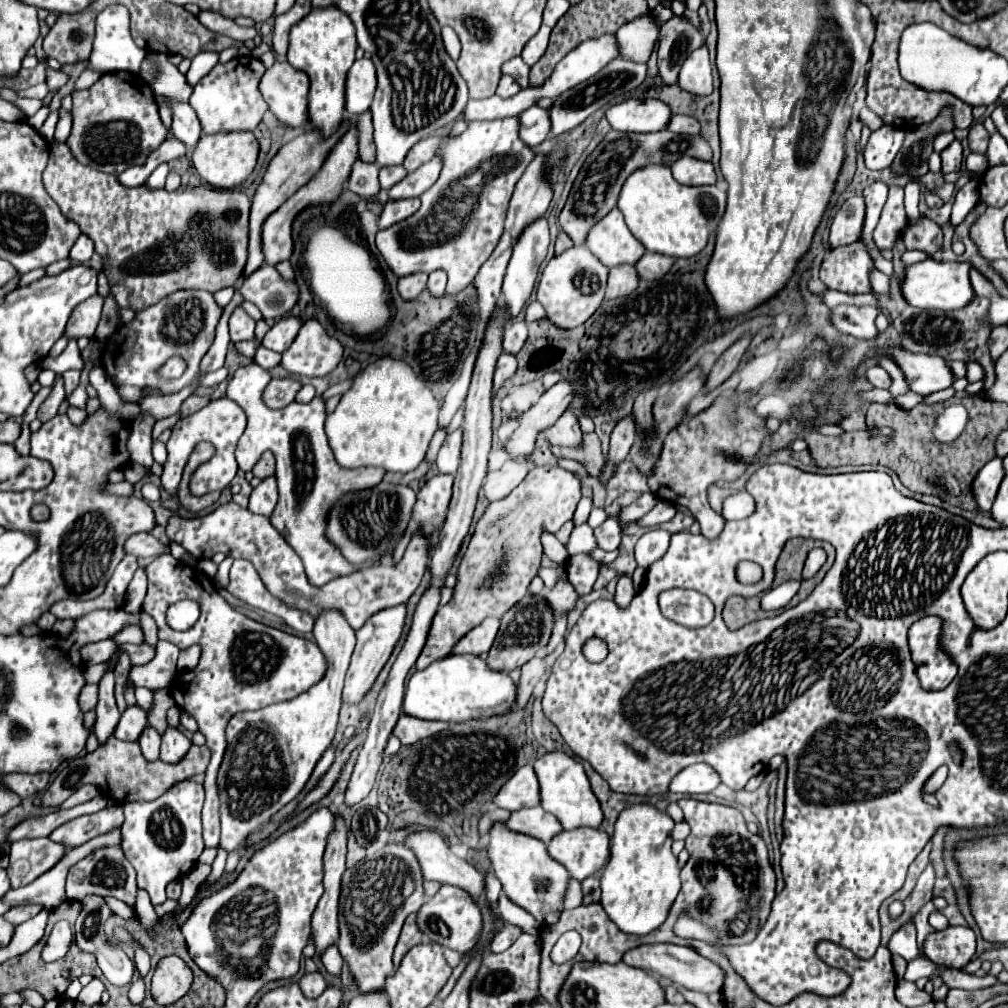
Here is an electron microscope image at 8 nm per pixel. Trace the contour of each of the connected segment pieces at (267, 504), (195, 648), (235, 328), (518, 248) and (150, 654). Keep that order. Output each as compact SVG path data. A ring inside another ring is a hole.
M267 477L267 479L261 481L259 487L253 489L253 493L249 497L249 511L255 513L255 515L271 517L275 505L277 505L277 485L275 485L275 477Z
M193 645L188 649L181 650L177 661L177 671L179 673L185 670L191 670L196 667L201 655L201 649L198 645Z
M235 309L229 319L229 335L231 343L255 339L255 321L243 309Z
M537 219L535 223L531 223L519 237L519 241L515 243L513 247L513 257L509 261L509 267L507 267L507 275L505 275L505 281L503 281L503 295L501 295L501 305L507 305L509 307L509 313L511 313L511 321L515 319L515 315L527 305L527 299L531 295L531 289L535 285L535 279L537 279L537 273L539 273L539 265L545 261L547 257L547 251L549 251L549 225L547 225L547 219Z
M145 642L143 645L119 645L119 649L129 655L131 665L143 665L155 656L155 648L145 645Z

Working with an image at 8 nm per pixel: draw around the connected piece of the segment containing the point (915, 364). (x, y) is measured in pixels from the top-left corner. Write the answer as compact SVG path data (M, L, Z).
M887 349L877 351L879 355L893 355L897 365L903 369L905 377L909 379L909 385L915 393L927 395L941 389L947 389L955 383L955 375L949 367L949 361L945 361L939 355L923 355L923 353L911 353L905 349Z

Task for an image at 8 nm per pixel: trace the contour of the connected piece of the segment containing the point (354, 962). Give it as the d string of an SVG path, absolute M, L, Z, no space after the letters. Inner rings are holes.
M385 845L381 851L361 859L357 867L345 871L341 881L341 897L339 897L339 951L343 959L349 963L351 975L359 983L359 991L383 989L385 977L393 973L393 949L399 939L403 921L409 913L417 913L423 905L423 877L415 855L405 845Z

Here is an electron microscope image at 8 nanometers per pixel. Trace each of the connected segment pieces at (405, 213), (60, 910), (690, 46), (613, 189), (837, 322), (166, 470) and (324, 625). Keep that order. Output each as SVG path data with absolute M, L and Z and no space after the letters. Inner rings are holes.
M401 199L401 201L387 201L383 213L379 217L379 229L387 229L407 217L411 217L419 209L419 199Z
M63 901L59 907L55 907L55 909L49 911L49 923L47 923L47 929L51 929L53 923L59 921L59 919L75 921L77 915L81 913L81 909L83 909L83 905L81 905L79 901Z
M673 17L661 27L657 47L657 67L665 85L677 83L681 63L687 55L703 45L703 37L685 17Z
M609 131L605 139L597 145L597 149L587 157L583 163L573 189L569 193L569 199L559 215L559 223L563 231L573 239L575 245L583 245L587 239L587 233L593 225L597 225L615 205L619 191L625 183L625 179L647 165L665 165L671 167L679 157L695 157L695 159L711 159L711 147L703 137L689 137L689 135L677 135L673 131L657 131L657 133L621 133L621 131Z
M837 307L831 313L831 323L861 341L875 341L879 337L879 329L875 327L877 309L871 307Z
M221 397L221 399L215 399L213 403L209 403L205 409L189 415L187 419L181 419L175 423L173 427L173 435L171 439L167 441L167 461L163 465L163 475L161 475L161 485L163 489L167 491L167 495L171 497L177 497L177 489L179 489L179 483L181 483L181 475L183 475L183 469L187 465L187 459L191 455L191 451L195 449L197 443L201 441L209 441L213 445L219 445L219 447L225 447L221 451L229 451L229 455L233 455L233 447L237 445L243 429L245 429L245 413L241 411L241 407L237 403L233 403L231 399L227 397Z
M327 611L327 613L321 613L321 617L315 621L313 637L317 647L327 659L327 671L323 679L313 687L309 687L305 693L289 701L273 703L257 711L237 713L231 717L227 725L227 749L217 775L217 787L219 787L219 799L221 799L221 847L225 847L227 851L233 851L249 833L253 833L263 823L267 823L281 807L285 807L303 791L305 783L313 773L313 767L333 743L339 707L341 707L341 687L343 687L345 671L349 667L349 659L355 647L355 631L349 627L349 623L345 623L341 613Z

